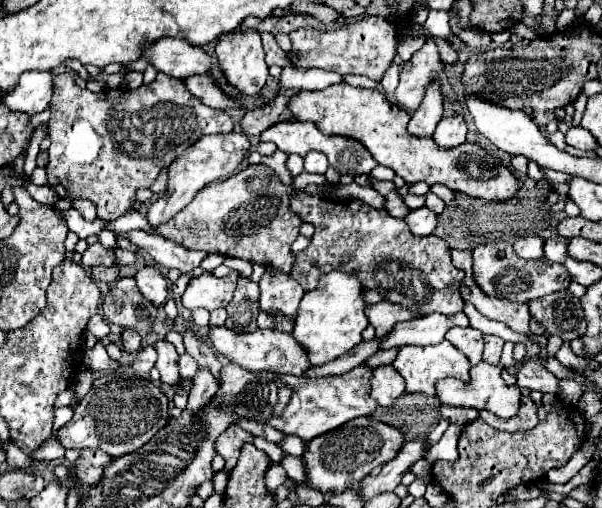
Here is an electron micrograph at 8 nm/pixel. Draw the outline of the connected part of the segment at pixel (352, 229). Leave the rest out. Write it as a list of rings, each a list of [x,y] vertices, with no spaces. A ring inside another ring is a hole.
[[[296,192],[292,210],[316,228],[310,246],[296,254],[290,272],[304,290],[316,288],[326,272],[342,270],[354,272],[366,288],[378,290],[388,302],[412,308],[418,316],[462,310],[464,300],[458,288],[464,272],[452,264],[450,248],[438,236],[414,236],[404,220],[392,218],[386,210],[376,210],[362,200],[342,202]]]

